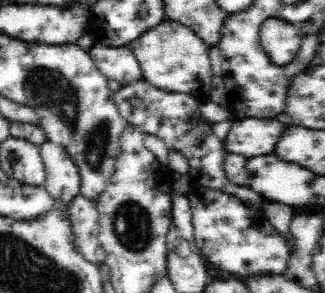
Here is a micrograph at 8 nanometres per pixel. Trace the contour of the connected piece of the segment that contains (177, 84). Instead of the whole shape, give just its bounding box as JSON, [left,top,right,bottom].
[126,17,212,99]

